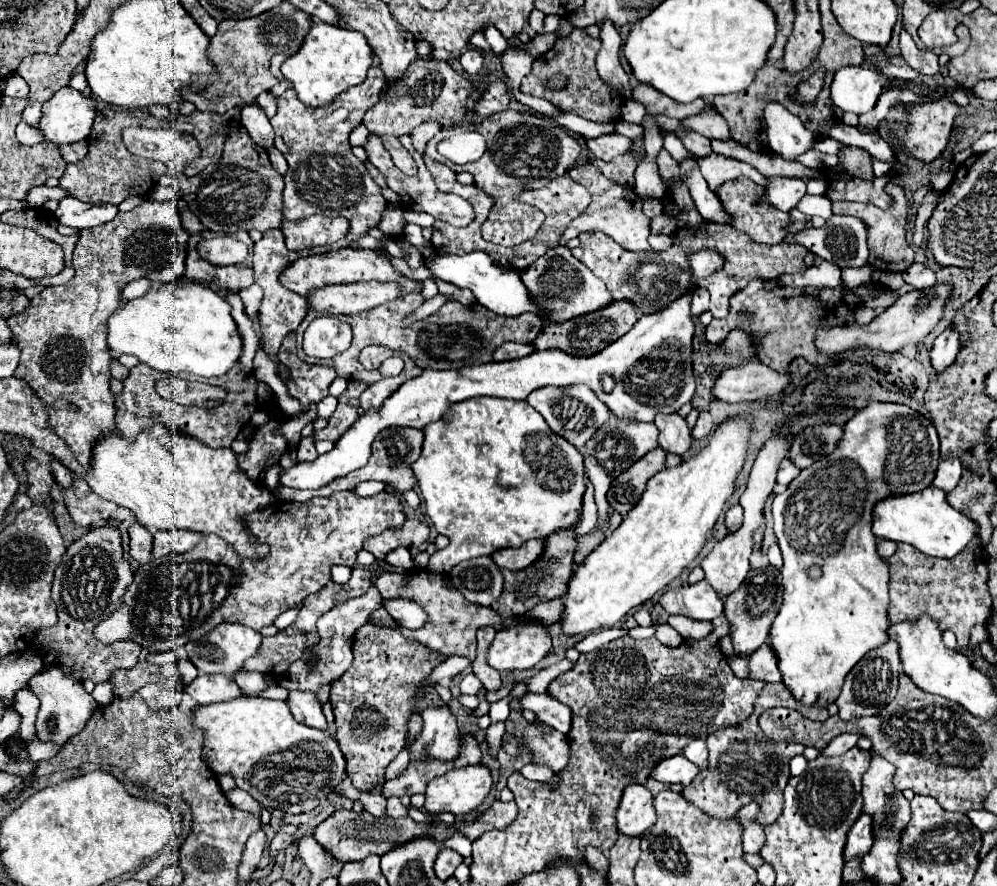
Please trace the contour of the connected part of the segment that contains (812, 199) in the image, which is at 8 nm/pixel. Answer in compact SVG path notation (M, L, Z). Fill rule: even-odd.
M805 194L796 208L807 216L818 216L824 220L828 220L833 215L831 202L824 195L813 196Z

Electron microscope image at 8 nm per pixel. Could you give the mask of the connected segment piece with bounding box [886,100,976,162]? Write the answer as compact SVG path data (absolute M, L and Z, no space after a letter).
M936 100L934 104L896 104L894 108L890 108L886 120L888 120L888 126L894 130L892 136L898 138L900 142L904 142L906 154L930 162L946 150L950 132L956 124L956 116L974 114L974 112L976 112L974 108L970 108L970 106L960 108L952 100Z

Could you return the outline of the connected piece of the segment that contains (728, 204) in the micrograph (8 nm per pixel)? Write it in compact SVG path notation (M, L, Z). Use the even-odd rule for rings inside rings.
M742 176L742 178L730 180L730 182L724 182L722 186L718 186L716 194L722 202L722 208L730 216L730 224L736 230L750 234L750 238L754 238L754 242L760 242L760 244L780 244L782 238L786 236L784 226L790 224L790 216L784 212L778 212L772 204L766 204L764 200L760 200L762 190L764 190L762 186L758 186L750 178Z

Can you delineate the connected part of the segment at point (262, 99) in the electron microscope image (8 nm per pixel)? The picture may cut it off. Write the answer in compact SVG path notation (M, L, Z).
M262 92L262 94L256 98L256 102L258 102L258 106L264 110L264 114L266 114L268 118L272 118L272 116L276 114L276 96L274 96L274 94Z

